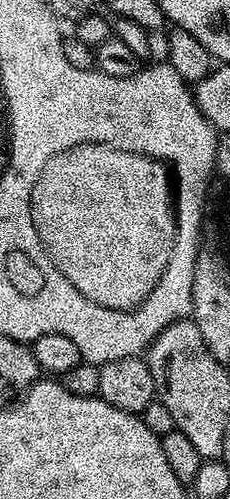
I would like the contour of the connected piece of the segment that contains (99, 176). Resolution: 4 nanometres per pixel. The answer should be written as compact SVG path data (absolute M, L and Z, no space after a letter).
M74 145L49 159L43 165L41 175L37 175L37 183L33 187L31 196L31 214L33 215L33 227L43 244L43 250L49 255L49 259L89 299L92 305L109 307L110 309L136 309L138 305L149 295L155 293L155 288L162 283L163 276L167 277L167 269L171 269L171 261L175 261L175 245L179 245L179 201L183 201L183 177L179 177L179 169L175 169L175 161L171 157L159 157L159 153L150 153L147 157L140 153L129 151L117 151L108 145Z

